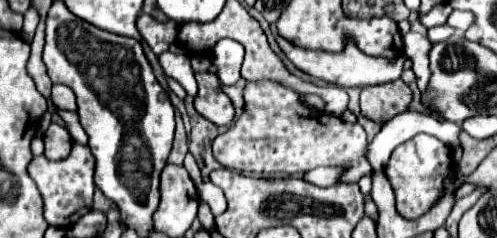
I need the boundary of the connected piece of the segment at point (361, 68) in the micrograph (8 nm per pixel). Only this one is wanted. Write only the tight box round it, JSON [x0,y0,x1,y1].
[274,29,404,87]

